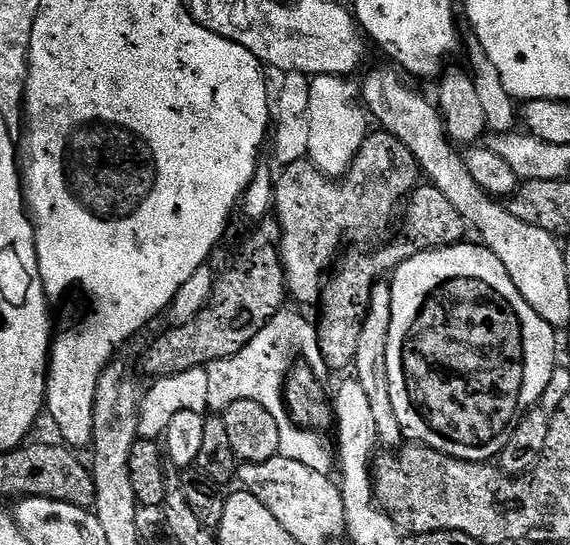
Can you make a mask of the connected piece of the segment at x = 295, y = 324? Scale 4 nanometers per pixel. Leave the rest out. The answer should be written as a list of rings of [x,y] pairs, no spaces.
[[[284,308],[272,319],[267,326],[260,328],[256,336],[244,347],[236,356],[225,358],[219,362],[213,362],[205,367],[208,372],[208,407],[211,411],[221,412],[227,410],[233,402],[255,402],[260,404],[276,420],[278,430],[282,434],[280,440],[281,457],[288,460],[300,460],[307,468],[312,468],[312,472],[330,474],[336,466],[336,454],[321,442],[317,433],[303,430],[297,426],[286,408],[284,397],[284,379],[288,373],[286,366],[286,353],[290,350],[290,345],[294,342],[294,333],[302,330],[306,322],[298,314],[293,314],[290,308]]]

